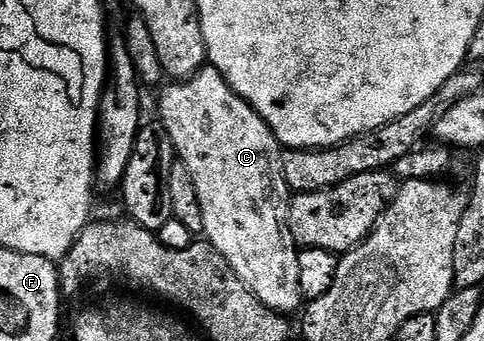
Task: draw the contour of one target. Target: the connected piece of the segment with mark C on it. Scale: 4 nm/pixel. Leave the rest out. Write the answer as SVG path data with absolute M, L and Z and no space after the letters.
M204 67L199 70L199 74L195 77L189 77L186 81L169 85L162 90L164 93L159 97L158 120L167 128L169 137L173 139L176 158L186 167L189 175L193 175L193 187L197 187L197 199L201 199L201 215L205 215L205 227L202 236L205 238L206 244L213 246L227 260L229 267L233 267L233 271L237 271L241 283L245 283L245 287L249 287L249 291L253 291L253 295L257 295L257 299L261 299L261 303L265 303L265 307L275 309L278 313L284 315L292 315L291 313L295 312L298 314L305 305L301 295L301 282L297 279L297 259L299 258L300 248L296 245L293 235L289 231L289 207L293 194L285 183L285 175L283 174L285 153L279 141L273 135L271 128L265 123L265 119L261 119L261 115L257 115L257 111L250 103L235 94L233 87L229 87L229 83L220 75L218 69Z

